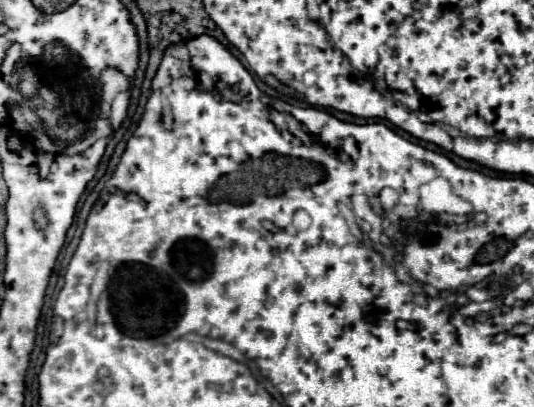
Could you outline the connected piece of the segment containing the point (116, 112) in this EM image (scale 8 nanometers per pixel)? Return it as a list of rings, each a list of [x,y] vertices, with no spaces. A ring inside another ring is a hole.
[[[126,91],[122,93],[122,95],[118,95],[118,97],[114,99],[114,103],[111,105],[108,120],[114,130],[120,129],[122,121],[124,121],[126,115],[128,115],[129,99],[130,92]]]

